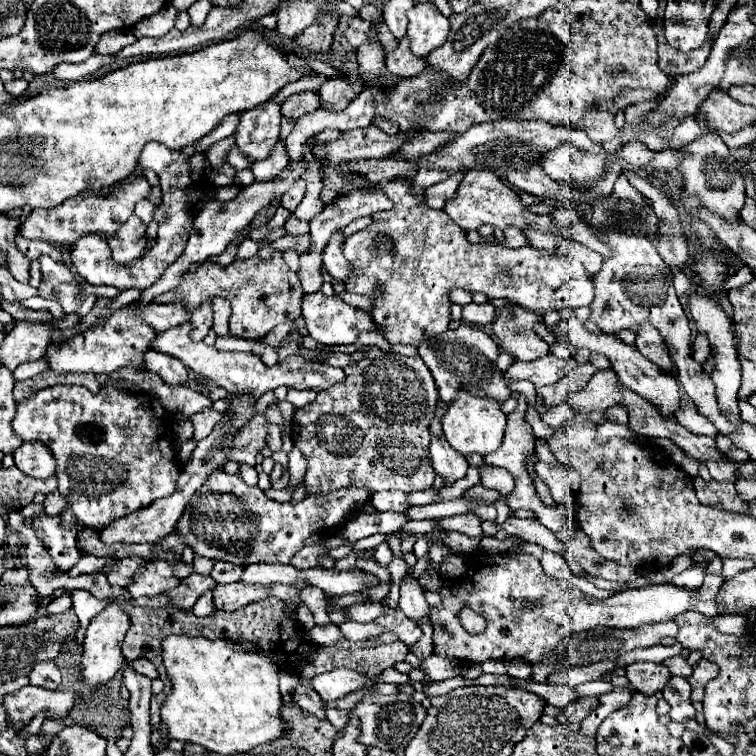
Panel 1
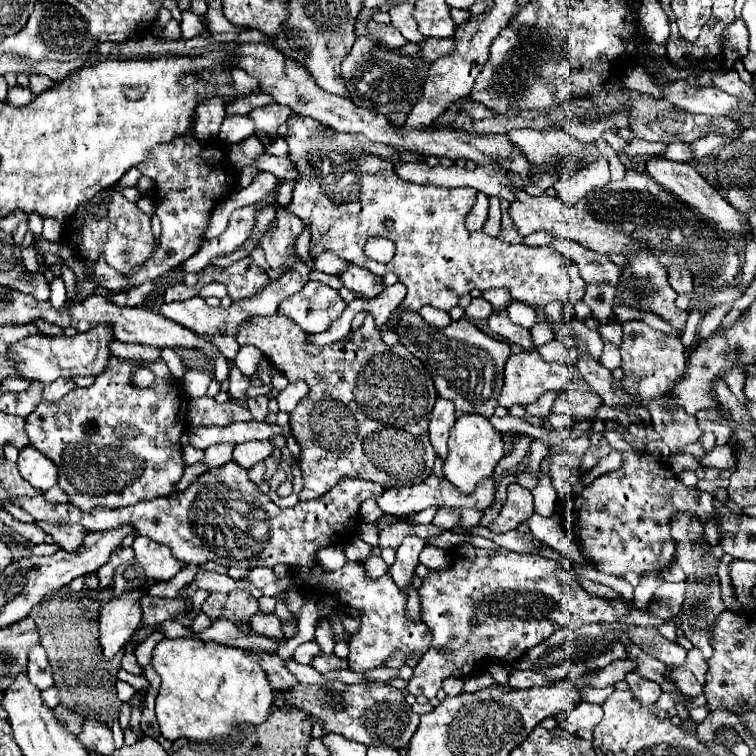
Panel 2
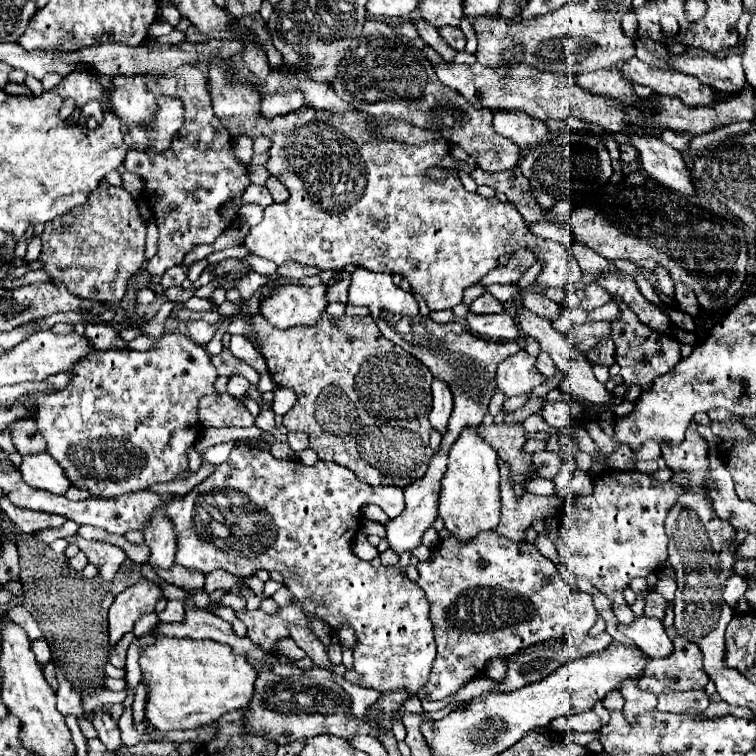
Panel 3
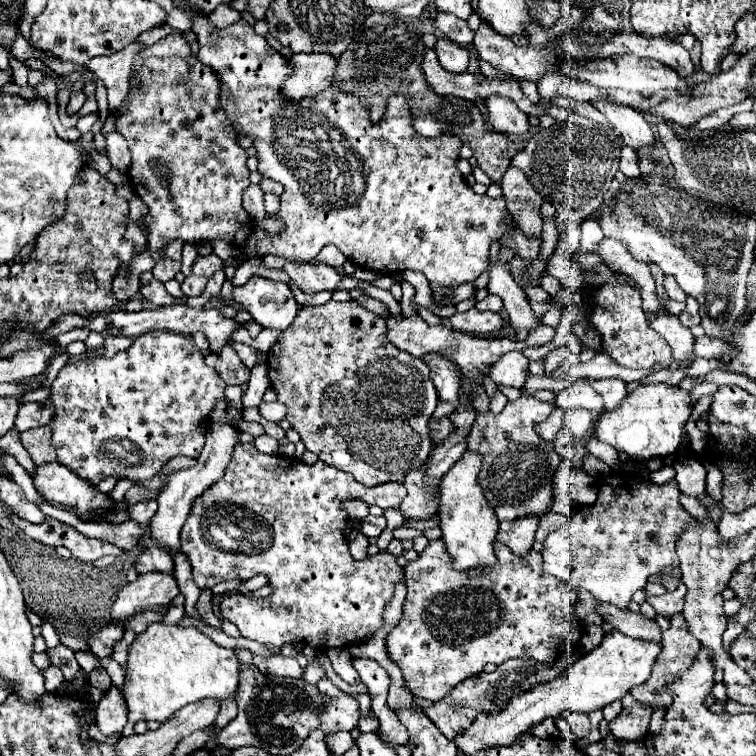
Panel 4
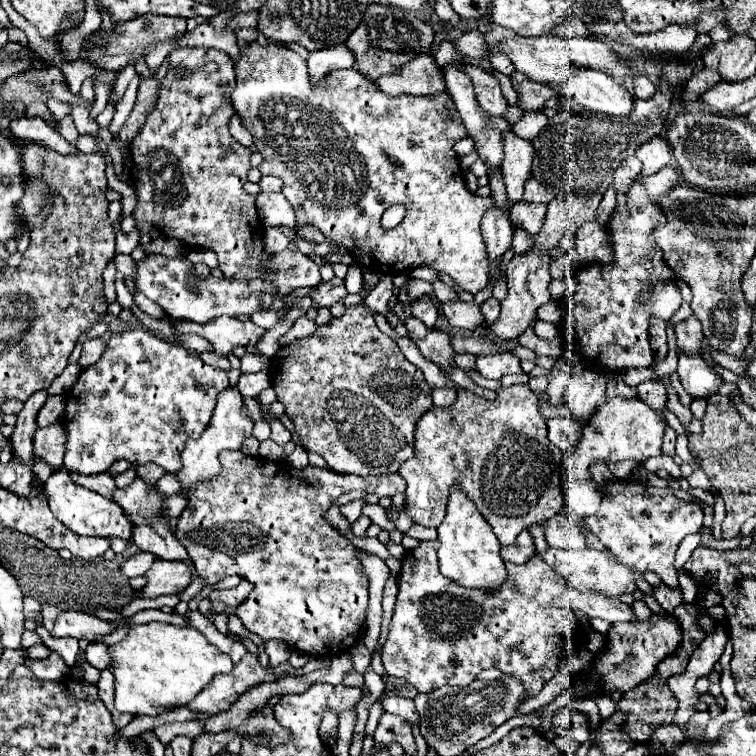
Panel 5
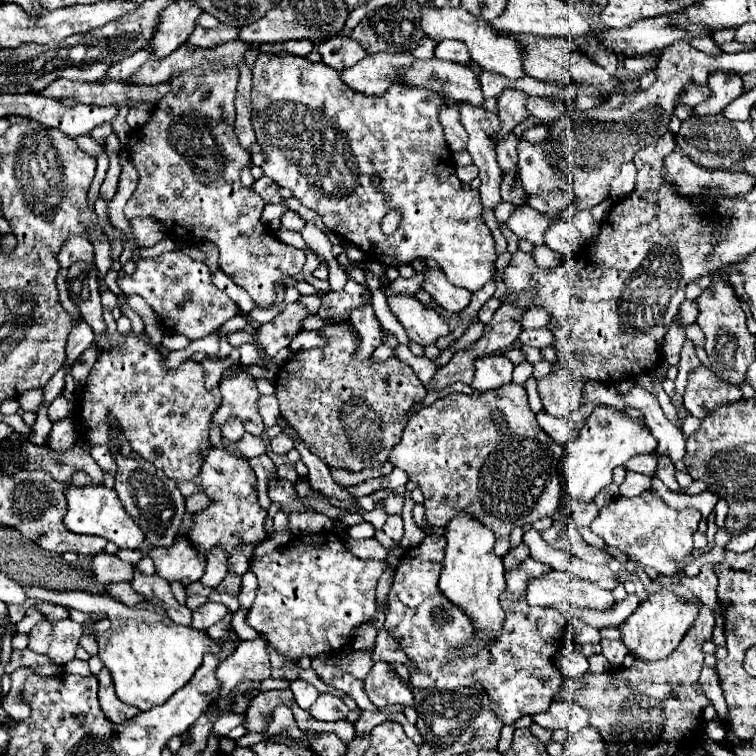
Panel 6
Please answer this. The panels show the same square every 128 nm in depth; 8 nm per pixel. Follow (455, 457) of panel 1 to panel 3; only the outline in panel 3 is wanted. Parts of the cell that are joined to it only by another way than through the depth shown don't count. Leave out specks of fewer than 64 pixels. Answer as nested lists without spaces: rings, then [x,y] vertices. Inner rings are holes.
[[[434,380],[432,384],[432,412],[430,412],[430,424],[434,430],[438,430],[442,436],[448,430],[448,418],[452,414],[452,394],[448,392],[448,386],[440,380]]]

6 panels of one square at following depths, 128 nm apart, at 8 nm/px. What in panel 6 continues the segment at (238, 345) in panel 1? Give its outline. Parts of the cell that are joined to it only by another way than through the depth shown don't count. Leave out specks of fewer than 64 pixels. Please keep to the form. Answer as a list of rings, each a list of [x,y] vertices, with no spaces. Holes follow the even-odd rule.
[[[342,320],[334,326],[324,326],[318,334],[326,340],[322,348],[300,350],[292,354],[276,372],[276,398],[280,402],[280,416],[302,436],[312,454],[316,454],[326,466],[346,468],[362,472],[366,468],[380,468],[388,462],[392,448],[400,442],[406,420],[416,414],[416,406],[426,398],[426,388],[418,380],[416,372],[396,356],[384,362],[374,362],[372,356],[358,360],[358,332],[350,320]]]

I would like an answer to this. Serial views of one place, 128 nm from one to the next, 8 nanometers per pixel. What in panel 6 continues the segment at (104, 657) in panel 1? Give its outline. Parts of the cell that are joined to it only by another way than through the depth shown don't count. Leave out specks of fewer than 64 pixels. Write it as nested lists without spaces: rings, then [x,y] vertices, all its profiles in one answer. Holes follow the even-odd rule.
[[[180,538],[176,544],[170,548],[170,552],[164,552],[164,548],[152,548],[148,552],[156,566],[156,574],[168,584],[180,582],[182,586],[198,582],[204,574],[206,560],[196,552],[196,548],[190,548],[188,540]]]

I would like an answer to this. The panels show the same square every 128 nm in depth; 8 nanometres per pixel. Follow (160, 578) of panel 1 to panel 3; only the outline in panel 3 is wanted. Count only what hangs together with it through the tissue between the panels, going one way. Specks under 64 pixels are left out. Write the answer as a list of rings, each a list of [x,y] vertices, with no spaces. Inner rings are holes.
[[[156,510],[150,526],[144,530],[144,544],[150,548],[148,564],[152,568],[172,568],[174,552],[176,552],[176,534],[172,524],[164,518],[162,510]]]

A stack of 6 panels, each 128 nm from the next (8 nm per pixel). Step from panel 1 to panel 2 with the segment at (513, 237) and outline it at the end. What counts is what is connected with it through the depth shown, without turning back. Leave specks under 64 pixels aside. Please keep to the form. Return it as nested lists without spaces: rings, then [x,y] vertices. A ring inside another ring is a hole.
[[[538,232],[538,234],[526,236],[524,244],[528,244],[528,246],[544,246],[544,244],[550,244],[552,240],[554,240],[554,236],[548,236],[546,232]]]

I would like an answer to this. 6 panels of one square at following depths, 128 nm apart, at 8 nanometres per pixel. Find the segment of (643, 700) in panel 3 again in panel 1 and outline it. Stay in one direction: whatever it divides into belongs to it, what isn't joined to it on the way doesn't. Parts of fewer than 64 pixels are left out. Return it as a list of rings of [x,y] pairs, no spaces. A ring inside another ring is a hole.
[[[632,662],[626,666],[626,676],[630,684],[646,696],[660,692],[670,680],[668,668],[664,664],[654,662]]]

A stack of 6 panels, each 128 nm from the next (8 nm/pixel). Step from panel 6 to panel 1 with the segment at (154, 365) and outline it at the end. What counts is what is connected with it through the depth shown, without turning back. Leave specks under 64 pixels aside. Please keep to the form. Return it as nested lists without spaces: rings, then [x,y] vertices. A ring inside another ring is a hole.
[[[76,384],[48,386],[32,392],[32,396],[16,404],[12,430],[22,440],[42,440],[52,450],[58,460],[56,472],[60,478],[60,494],[72,504],[72,512],[78,522],[82,520],[84,528],[98,534],[114,520],[142,510],[158,498],[170,496],[180,476],[180,466],[174,458],[174,448],[170,442],[170,420],[160,400],[152,398],[152,394],[130,394],[110,386],[102,386],[98,394],[92,394],[88,388]]]

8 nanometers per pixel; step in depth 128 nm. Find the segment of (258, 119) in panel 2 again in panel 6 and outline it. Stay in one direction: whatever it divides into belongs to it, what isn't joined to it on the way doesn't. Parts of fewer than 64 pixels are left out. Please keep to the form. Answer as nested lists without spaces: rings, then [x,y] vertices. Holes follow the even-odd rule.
[[[340,36],[326,40],[324,44],[318,44],[316,50],[318,50],[318,54],[322,54],[322,62],[330,68],[336,68],[338,72],[354,66],[356,62],[360,62],[366,56],[364,48],[360,48],[360,44],[356,40],[340,38]]]

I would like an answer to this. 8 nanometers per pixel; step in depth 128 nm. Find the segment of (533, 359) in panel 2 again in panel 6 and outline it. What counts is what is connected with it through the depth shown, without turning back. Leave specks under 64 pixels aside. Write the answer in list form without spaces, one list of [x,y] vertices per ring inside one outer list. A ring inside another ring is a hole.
[[[498,354],[498,356],[476,358],[474,368],[476,368],[476,374],[474,374],[472,386],[476,390],[486,392],[486,390],[500,388],[502,384],[508,384],[512,380],[514,364],[506,356]]]

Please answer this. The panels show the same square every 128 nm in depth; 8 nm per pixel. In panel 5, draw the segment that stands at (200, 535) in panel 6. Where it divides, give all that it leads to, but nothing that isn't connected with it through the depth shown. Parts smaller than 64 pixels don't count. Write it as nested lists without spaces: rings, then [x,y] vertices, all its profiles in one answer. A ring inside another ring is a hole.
[[[242,450],[224,452],[224,456],[220,460],[224,460],[224,472],[220,472],[220,476],[216,480],[204,484],[204,488],[200,488],[200,492],[196,492],[196,500],[192,500],[192,504],[186,506],[186,530],[176,530],[176,538],[188,550],[188,554],[190,554],[190,558],[194,562],[194,570],[198,574],[198,578],[202,578],[204,584],[216,584],[224,576],[238,574],[238,576],[246,578],[248,582],[252,582],[254,588],[256,588],[254,592],[262,594],[264,608],[260,608],[260,610],[244,610],[244,614],[238,616],[238,618],[242,620],[246,630],[250,630],[252,634],[258,634],[262,640],[280,640],[280,642],[286,642],[288,646],[292,646],[294,650],[300,650],[304,654],[314,654],[314,656],[322,656],[322,654],[326,654],[326,656],[332,654],[334,656],[334,654],[346,652],[350,646],[354,646],[354,642],[358,642],[362,638],[362,628],[364,628],[366,610],[368,610],[368,578],[362,572],[362,566],[360,566],[360,562],[356,558],[352,542],[344,534],[340,534],[338,528],[334,528],[334,524],[324,518],[324,514],[334,504],[334,500],[344,492],[364,490],[364,492],[376,494],[380,498],[384,498],[384,496],[392,498],[392,496],[402,494],[406,490],[404,480],[398,474],[380,476],[380,478],[374,478],[374,480],[372,478],[360,478],[360,476],[344,476],[344,474],[338,474],[338,472],[332,472],[332,470],[326,470],[326,468],[318,468],[318,466],[306,466],[306,468],[298,470],[298,468],[292,468],[288,462],[282,466],[280,462],[268,462],[268,460],[260,458],[260,456],[244,454]]]

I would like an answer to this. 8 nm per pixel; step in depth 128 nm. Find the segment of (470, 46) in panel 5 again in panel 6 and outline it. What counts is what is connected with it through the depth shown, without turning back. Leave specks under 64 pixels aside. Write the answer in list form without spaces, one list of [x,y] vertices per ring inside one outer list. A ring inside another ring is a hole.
[[[442,40],[434,52],[436,52],[436,58],[442,58],[442,60],[452,60],[452,62],[460,62],[460,64],[470,62],[468,46],[460,40]]]

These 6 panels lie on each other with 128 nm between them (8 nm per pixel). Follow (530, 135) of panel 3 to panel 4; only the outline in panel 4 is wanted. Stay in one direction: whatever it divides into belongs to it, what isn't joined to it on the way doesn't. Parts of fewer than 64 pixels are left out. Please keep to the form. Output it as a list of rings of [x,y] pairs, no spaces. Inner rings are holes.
[[[490,96],[490,100],[486,102],[486,108],[488,108],[488,120],[496,132],[502,132],[508,136],[524,136],[532,128],[528,114],[522,112],[508,98]]]

